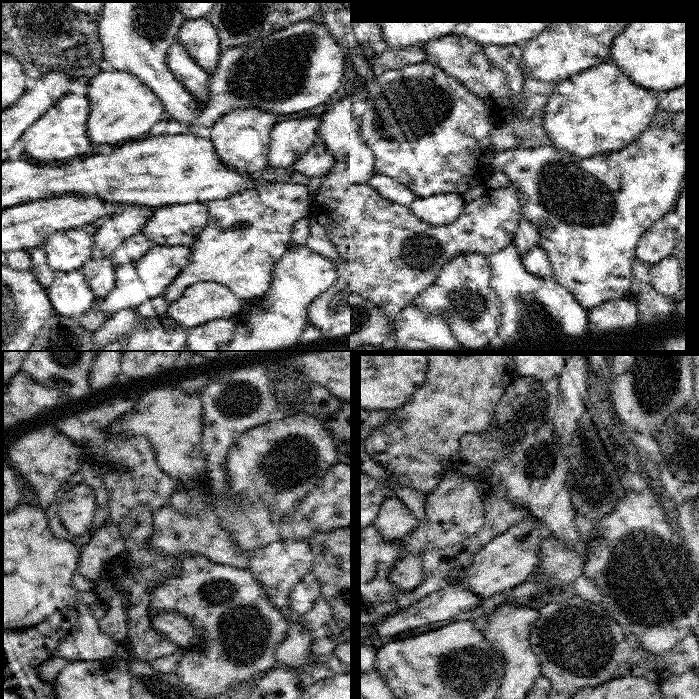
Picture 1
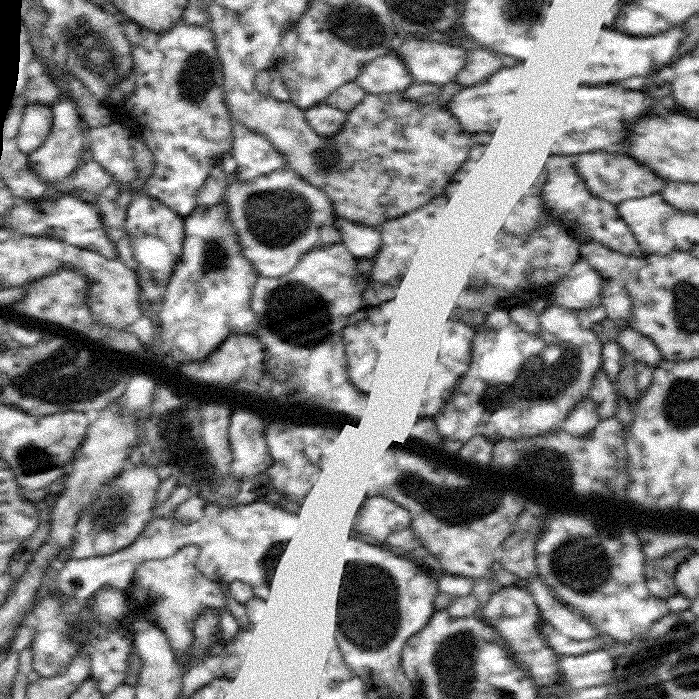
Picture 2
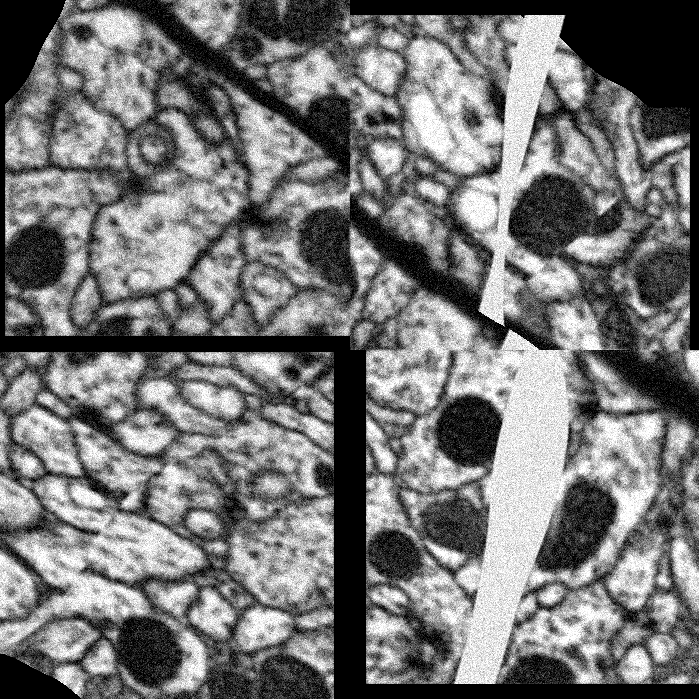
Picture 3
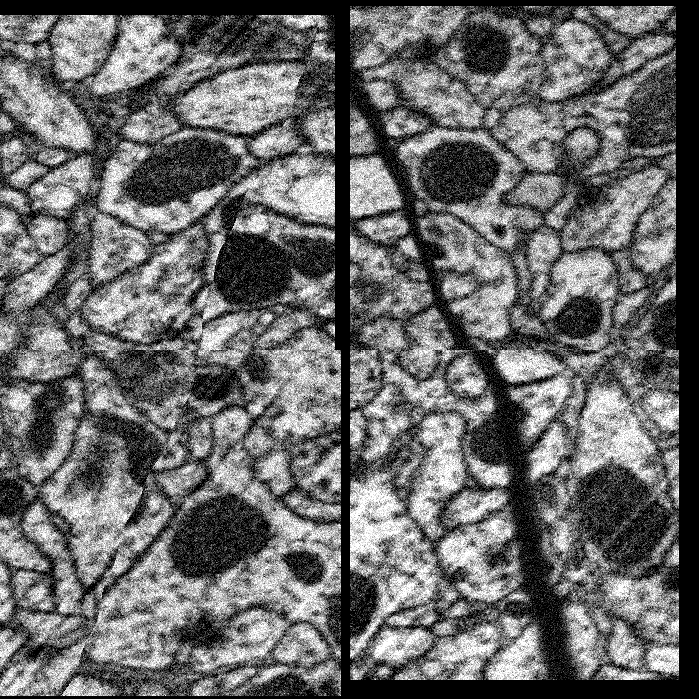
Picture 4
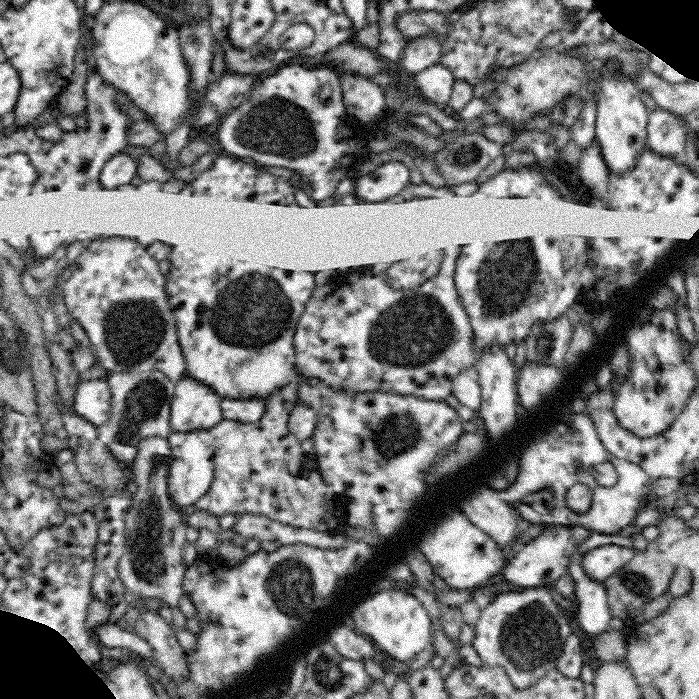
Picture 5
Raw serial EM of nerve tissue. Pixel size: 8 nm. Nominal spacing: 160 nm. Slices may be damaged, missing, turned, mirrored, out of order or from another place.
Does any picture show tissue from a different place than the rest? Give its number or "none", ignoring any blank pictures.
5

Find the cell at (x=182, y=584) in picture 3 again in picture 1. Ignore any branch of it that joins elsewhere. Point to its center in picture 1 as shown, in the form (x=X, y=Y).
(x=240, y=139)

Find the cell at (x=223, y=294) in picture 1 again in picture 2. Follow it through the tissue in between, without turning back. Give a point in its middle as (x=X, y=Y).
(x=582, y=287)

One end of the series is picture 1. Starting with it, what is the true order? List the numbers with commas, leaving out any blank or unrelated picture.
1, 3, 2, 4

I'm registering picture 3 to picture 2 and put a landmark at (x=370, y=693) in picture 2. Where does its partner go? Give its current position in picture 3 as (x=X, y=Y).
(x=586, y=127)

